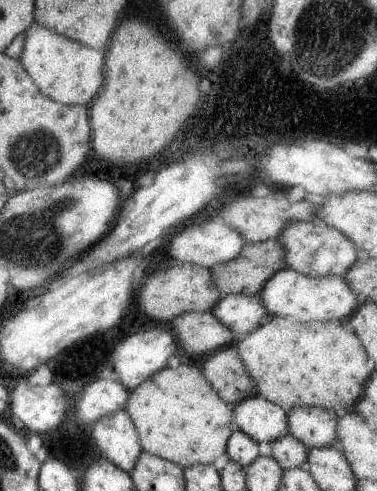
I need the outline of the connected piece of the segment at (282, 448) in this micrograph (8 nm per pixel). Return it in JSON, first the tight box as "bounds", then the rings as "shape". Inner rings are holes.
{"bounds":[264,433,308,470],"shape":[[[290,433],[280,437],[278,441],[270,441],[264,447],[264,452],[272,456],[283,470],[302,467],[308,459],[308,448]]]}

